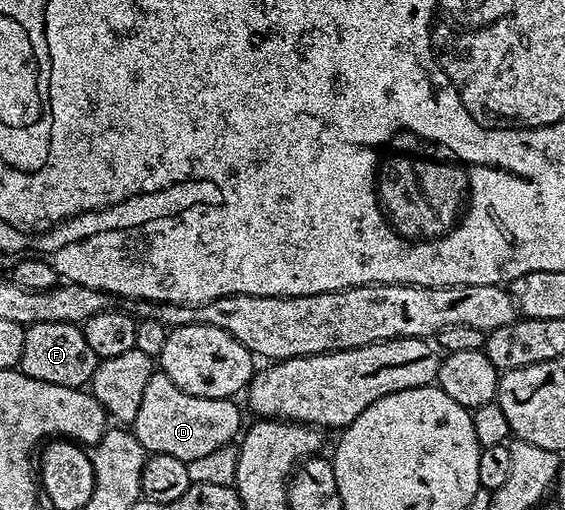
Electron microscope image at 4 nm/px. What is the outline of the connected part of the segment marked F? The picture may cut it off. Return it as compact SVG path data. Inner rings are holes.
M34 323L24 330L22 343L22 359L18 366L20 372L30 375L34 379L42 379L42 383L54 383L58 387L79 389L87 386L92 380L98 364L94 351L90 351L90 343L86 343L83 328L70 323Z

